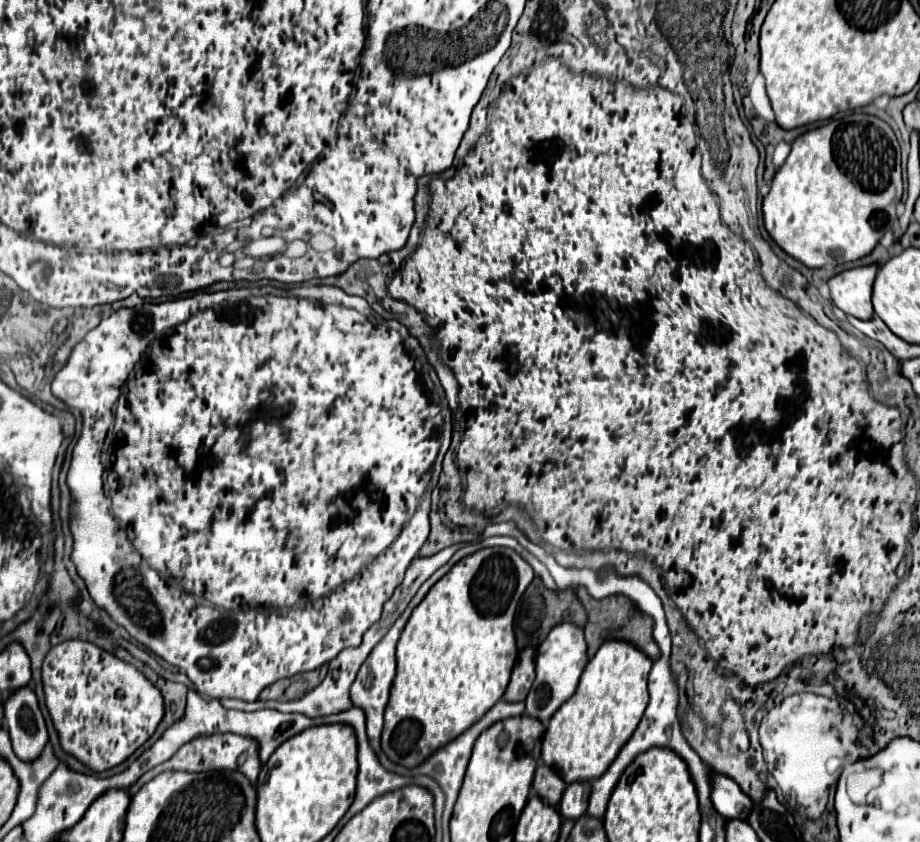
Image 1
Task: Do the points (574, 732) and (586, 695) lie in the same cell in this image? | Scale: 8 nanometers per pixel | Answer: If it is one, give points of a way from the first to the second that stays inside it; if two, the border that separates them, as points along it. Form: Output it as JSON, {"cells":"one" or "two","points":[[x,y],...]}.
{"cells":"one","points":[[575,712]]}

